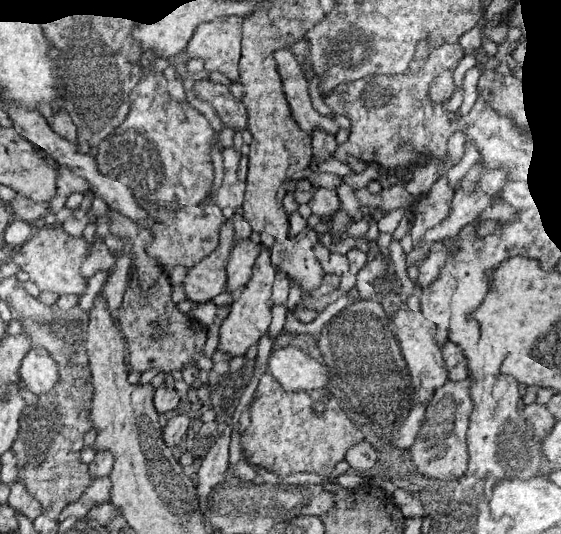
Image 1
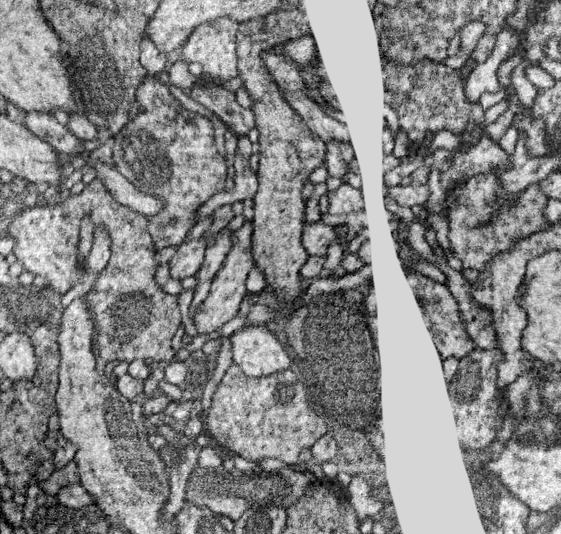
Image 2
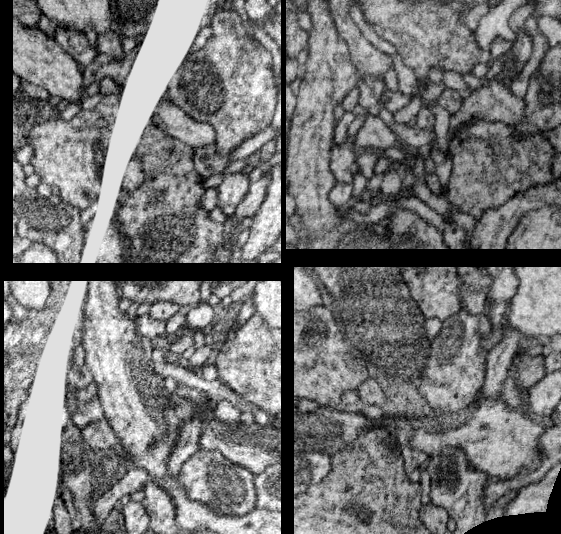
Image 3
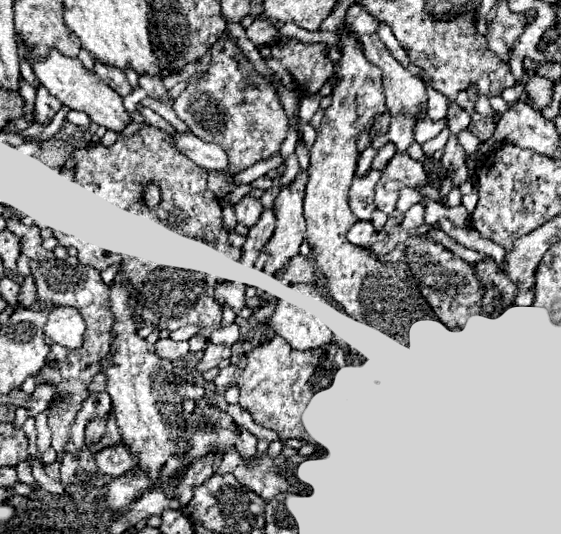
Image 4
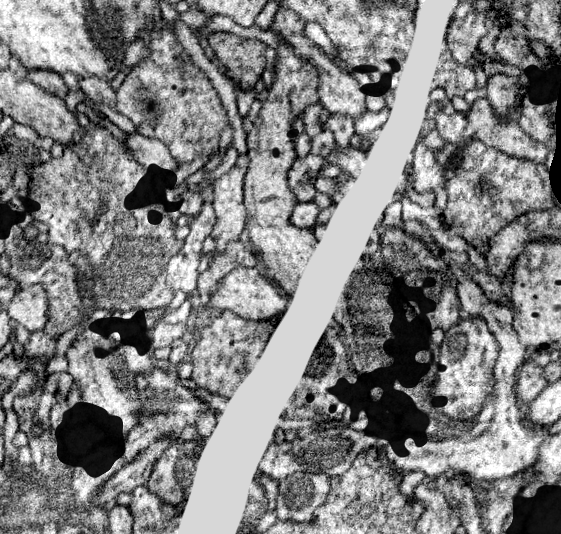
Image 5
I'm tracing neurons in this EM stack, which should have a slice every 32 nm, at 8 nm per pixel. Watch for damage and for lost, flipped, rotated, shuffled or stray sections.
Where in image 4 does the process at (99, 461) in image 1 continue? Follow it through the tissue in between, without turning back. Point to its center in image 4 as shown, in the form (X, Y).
(94, 433)

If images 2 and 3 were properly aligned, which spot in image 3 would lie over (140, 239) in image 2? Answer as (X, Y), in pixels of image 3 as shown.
(181, 166)

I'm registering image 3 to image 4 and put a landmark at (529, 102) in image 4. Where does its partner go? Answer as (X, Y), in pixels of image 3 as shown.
(500, 77)

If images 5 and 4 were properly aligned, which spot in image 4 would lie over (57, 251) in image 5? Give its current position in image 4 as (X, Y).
(88, 273)

